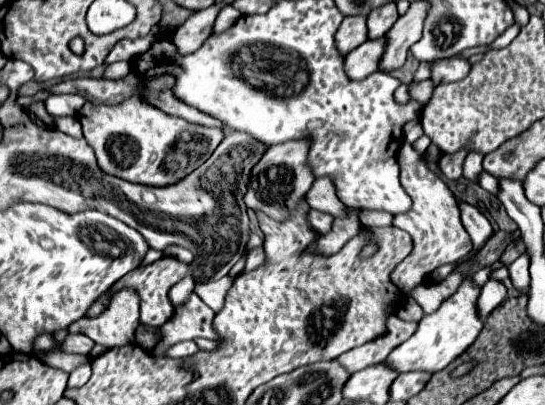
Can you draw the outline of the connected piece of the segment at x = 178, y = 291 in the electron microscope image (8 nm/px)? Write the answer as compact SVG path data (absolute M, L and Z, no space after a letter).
M188 274L186 278L182 278L182 282L174 284L174 286L172 286L172 290L168 292L168 298L170 298L172 308L174 308L174 310L178 310L178 306L184 306L192 292L194 292L194 278Z

